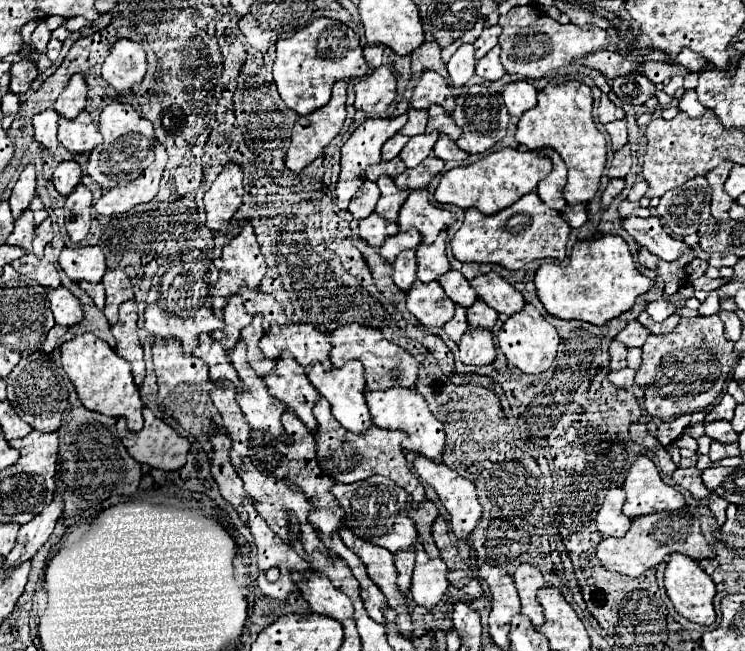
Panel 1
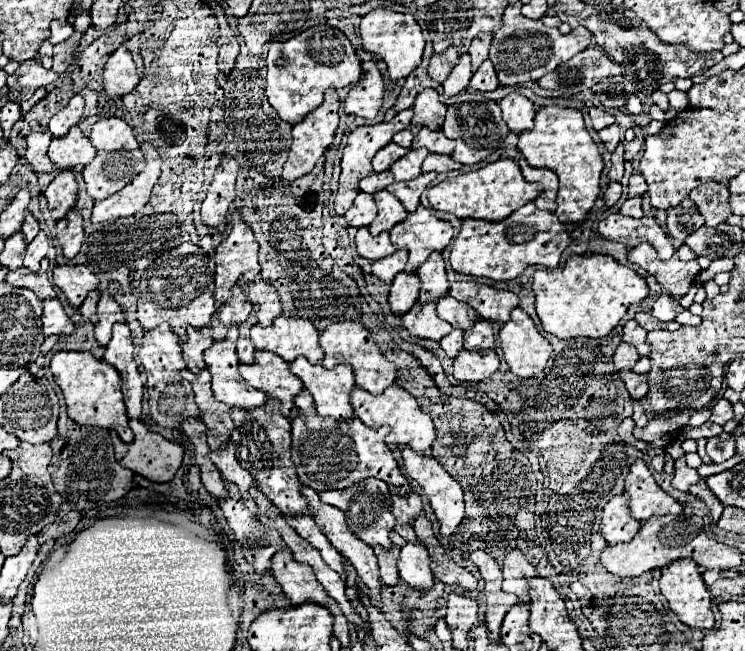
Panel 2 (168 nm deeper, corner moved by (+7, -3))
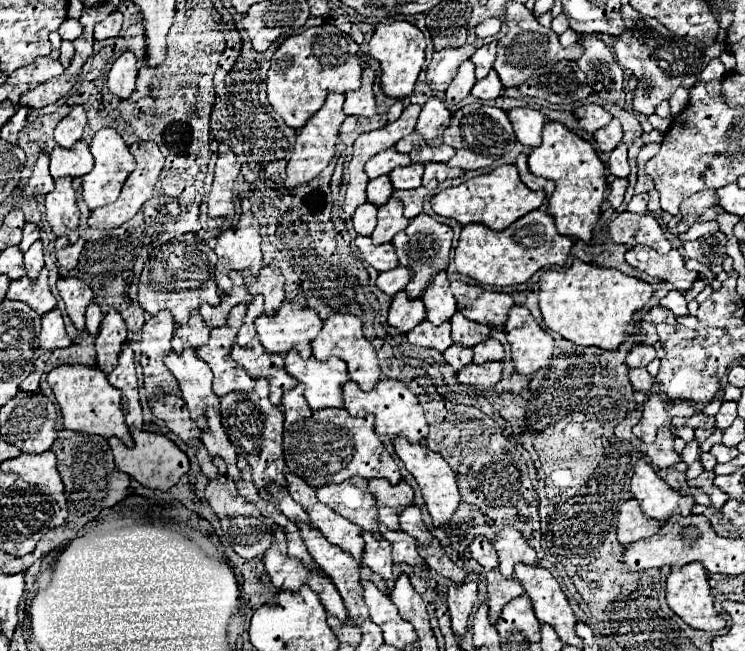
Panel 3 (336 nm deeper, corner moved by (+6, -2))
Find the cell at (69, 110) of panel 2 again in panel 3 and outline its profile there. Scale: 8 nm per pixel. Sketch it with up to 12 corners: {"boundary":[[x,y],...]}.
{"boundary":[[83,105],[57,123],[55,143],[71,147],[81,139],[87,117]]}

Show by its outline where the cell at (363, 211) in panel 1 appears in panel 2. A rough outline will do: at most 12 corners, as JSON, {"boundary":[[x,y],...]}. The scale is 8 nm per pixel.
{"boundary":[[360,192],[344,214],[354,228],[370,226],[376,218],[372,194]]}

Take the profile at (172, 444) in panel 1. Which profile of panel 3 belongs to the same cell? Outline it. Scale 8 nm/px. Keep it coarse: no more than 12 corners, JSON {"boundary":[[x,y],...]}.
{"boundary":[[131,429],[133,449],[109,445],[117,469],[167,491],[189,471],[187,455],[165,435]]}

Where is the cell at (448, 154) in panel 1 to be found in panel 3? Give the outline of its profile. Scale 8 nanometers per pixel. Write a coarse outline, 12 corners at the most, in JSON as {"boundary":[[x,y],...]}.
{"boundary":[[427,163],[423,183],[463,175],[447,163]]}

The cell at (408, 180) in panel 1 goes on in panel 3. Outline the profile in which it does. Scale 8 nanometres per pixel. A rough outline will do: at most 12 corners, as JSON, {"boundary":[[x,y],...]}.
{"boundary":[[427,187],[395,189],[393,197],[405,205],[405,217],[413,219],[423,211]]}

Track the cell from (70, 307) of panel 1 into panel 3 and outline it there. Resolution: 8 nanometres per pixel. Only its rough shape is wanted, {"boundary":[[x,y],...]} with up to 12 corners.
{"boundary":[[61,311],[41,319],[41,351],[71,345]]}

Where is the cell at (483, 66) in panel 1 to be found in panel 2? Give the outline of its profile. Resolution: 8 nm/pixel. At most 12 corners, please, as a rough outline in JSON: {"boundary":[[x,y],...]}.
{"boundary":[[486,60],[470,80],[470,88],[480,92],[496,90],[494,66]]}

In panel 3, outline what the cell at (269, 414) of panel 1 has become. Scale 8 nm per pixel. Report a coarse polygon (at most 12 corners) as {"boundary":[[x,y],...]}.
{"boundary":[[245,303],[213,329],[197,355],[213,371],[213,393],[249,393],[255,379],[231,359]]}

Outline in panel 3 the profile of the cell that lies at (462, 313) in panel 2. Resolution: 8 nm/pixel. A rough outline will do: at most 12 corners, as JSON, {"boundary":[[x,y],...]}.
{"boundary":[[451,317],[453,343],[473,347],[489,337],[489,327]]}

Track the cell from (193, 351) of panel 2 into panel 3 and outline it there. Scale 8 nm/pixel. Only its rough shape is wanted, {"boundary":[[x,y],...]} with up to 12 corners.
{"boundary":[[199,313],[175,332],[172,348],[183,351],[184,343],[197,349],[209,341],[209,327]]}

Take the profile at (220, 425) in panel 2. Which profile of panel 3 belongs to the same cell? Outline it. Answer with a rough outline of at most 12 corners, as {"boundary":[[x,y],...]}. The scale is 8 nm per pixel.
{"boundary":[[185,347],[165,357],[191,417],[207,431],[207,407],[219,409],[207,363]]}

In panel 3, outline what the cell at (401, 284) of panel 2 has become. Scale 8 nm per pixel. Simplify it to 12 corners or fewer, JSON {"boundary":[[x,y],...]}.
{"boundary":[[399,291],[389,307],[389,325],[401,333],[425,319],[423,301]]}

